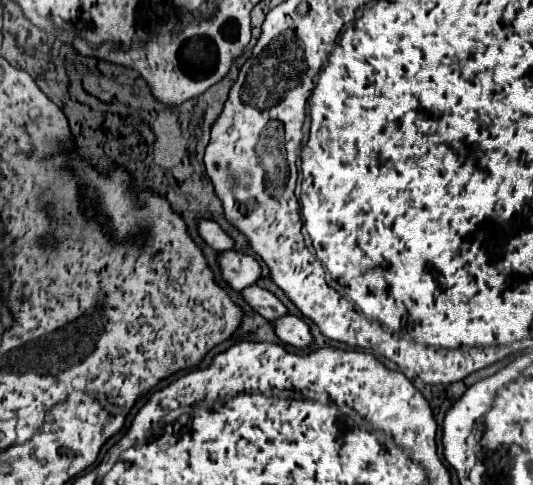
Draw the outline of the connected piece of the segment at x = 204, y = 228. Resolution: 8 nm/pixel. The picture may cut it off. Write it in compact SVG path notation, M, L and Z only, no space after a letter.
M198 221L198 231L202 239L216 251L234 249L234 239L224 233L224 229L214 221Z

